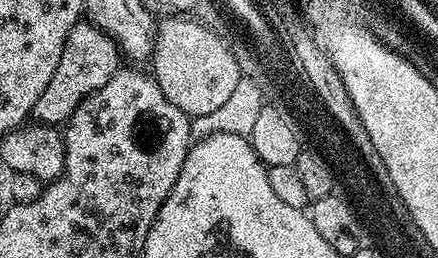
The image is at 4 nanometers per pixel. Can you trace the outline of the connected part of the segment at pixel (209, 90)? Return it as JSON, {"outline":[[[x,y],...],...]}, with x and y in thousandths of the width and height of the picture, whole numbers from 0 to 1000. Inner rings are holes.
{"outline":[[[377,62],[356,89],[356,143],[345,213],[345,291],[363,326],[372,372],[400,403],[434,461],[447,465],[491,434],[537,357],[555,267],[521,163],[495,163],[468,116]]]}

